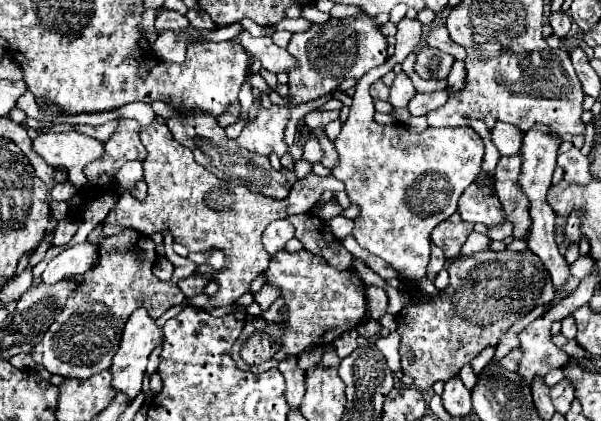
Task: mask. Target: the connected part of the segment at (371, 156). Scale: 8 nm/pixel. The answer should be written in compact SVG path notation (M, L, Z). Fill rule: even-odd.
M403 17L401 23L397 25L397 43L395 43L395 53L385 61L381 67L371 69L363 79L357 83L357 91L353 97L353 105L349 111L347 121L341 127L341 133L333 141L337 153L339 153L339 165L331 169L331 177L341 181L345 185L345 193L351 201L351 205L359 207L359 217L355 219L355 227L351 235L357 239L357 243L367 249L369 253L385 259L389 265L393 265L399 271L401 279L417 281L425 277L425 267L429 263L429 247L431 247L431 231L435 225L445 221L457 211L457 201L461 193L467 189L469 183L479 175L481 171L481 161L483 161L483 141L481 137L471 129L471 127L451 127L432 128L428 127L424 132L417 133L407 129L404 125L398 124L390 126L377 125L373 121L375 109L373 109L373 99L367 93L371 83L381 79L387 71L393 71L397 63L401 63L411 51L419 47L421 35L423 35L423 25L417 19L407 19Z

